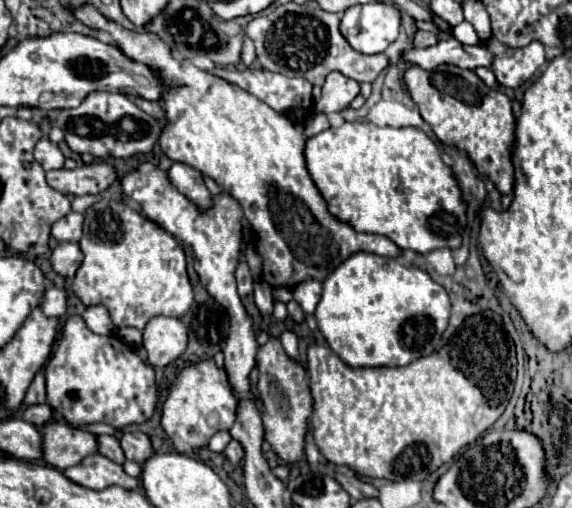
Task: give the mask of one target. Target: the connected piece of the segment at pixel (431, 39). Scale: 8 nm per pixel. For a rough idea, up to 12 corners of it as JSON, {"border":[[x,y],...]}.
{"border":[[417,30],[415,46],[427,48],[439,42],[437,34]]}

